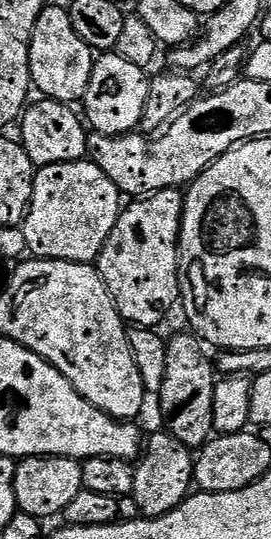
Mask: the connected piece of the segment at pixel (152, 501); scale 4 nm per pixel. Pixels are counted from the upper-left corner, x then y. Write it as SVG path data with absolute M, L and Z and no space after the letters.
M161 431L147 438L146 448L136 465L132 498L138 503L140 517L151 519L174 511L193 492L196 462L193 450L186 448L171 433Z

